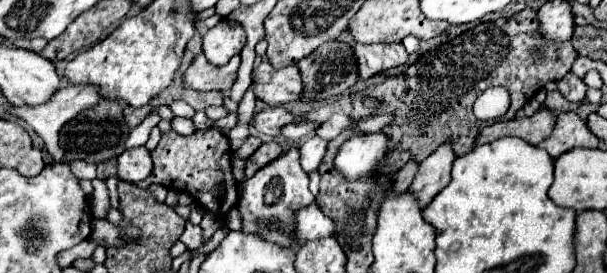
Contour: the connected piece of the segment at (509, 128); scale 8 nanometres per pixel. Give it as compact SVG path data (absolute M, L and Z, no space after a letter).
M541 106L541 110L537 110L533 116L497 120L495 124L483 128L483 134L479 136L479 144L487 144L505 136L517 136L527 140L529 144L539 144L543 138L547 138L547 134L551 134L551 126L555 126L555 122L557 122L557 114L547 106Z

